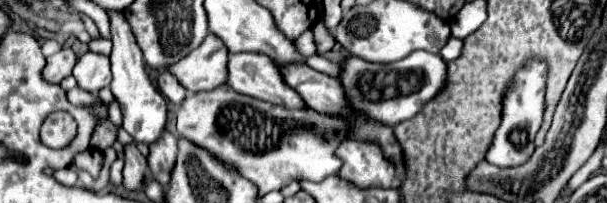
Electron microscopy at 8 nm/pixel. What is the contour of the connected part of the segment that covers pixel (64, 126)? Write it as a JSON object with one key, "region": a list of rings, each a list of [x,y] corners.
{"region":[[[63,111],[51,113],[41,127],[41,135],[47,147],[53,147],[53,149],[65,147],[75,137],[75,121],[69,113],[63,113]]]}

